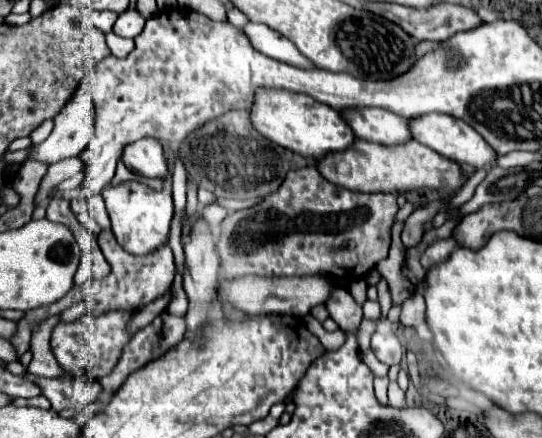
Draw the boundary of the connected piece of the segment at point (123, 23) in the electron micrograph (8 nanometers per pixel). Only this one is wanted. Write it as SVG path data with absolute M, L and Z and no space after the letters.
M125 11L119 15L117 23L113 25L113 31L119 35L119 37L129 37L129 39L135 39L141 31L143 31L143 17L137 13L137 11Z

